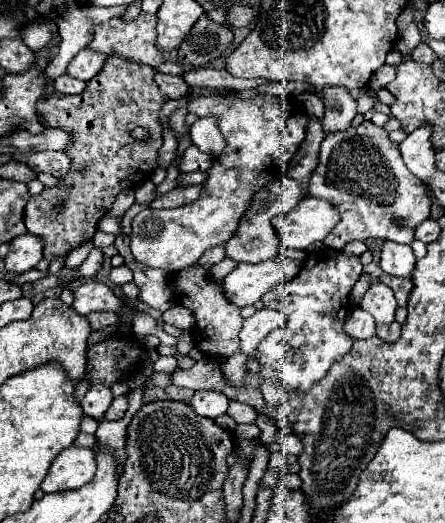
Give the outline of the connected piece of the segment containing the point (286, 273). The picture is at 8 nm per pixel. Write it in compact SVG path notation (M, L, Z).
M276 253L272 259L258 265L240 263L230 275L224 277L224 295L236 307L254 305L266 291L286 283L298 275L302 263Z

